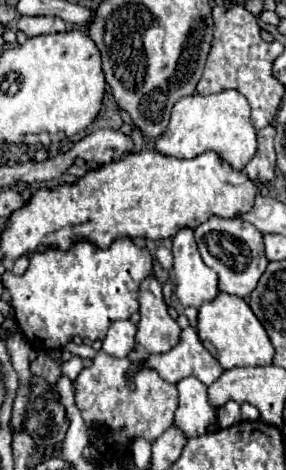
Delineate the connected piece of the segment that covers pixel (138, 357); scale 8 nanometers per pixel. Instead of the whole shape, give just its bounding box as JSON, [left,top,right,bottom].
[128,276,180,388]

